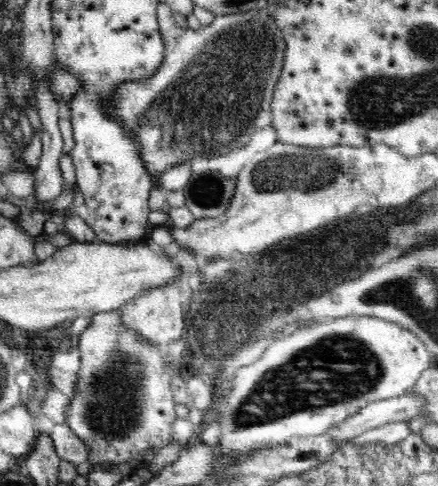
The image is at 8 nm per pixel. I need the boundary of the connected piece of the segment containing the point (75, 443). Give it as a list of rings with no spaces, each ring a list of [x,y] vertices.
[[[66,423],[55,424],[50,430],[50,437],[54,441],[58,457],[81,468],[86,467],[88,447],[76,433],[70,431],[70,427],[66,426]]]

